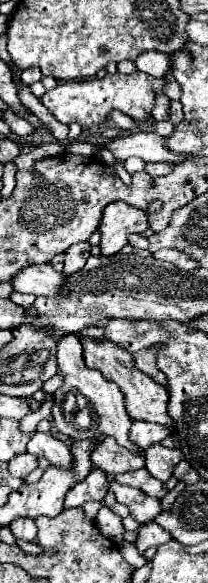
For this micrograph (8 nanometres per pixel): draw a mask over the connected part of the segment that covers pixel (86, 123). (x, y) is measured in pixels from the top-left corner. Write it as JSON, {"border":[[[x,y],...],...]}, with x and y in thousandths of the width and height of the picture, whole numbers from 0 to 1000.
{"border":[[[668,122],[630,129],[514,125],[495,136],[438,136],[399,142],[293,142],[264,153],[226,156],[207,166],[188,166],[188,173],[264,197],[274,208],[313,214],[370,208],[389,218],[447,218],[495,211],[543,187],[572,187],[668,208],[716,204],[745,163],[774,156],[784,156],[784,136],[745,136]]]}

